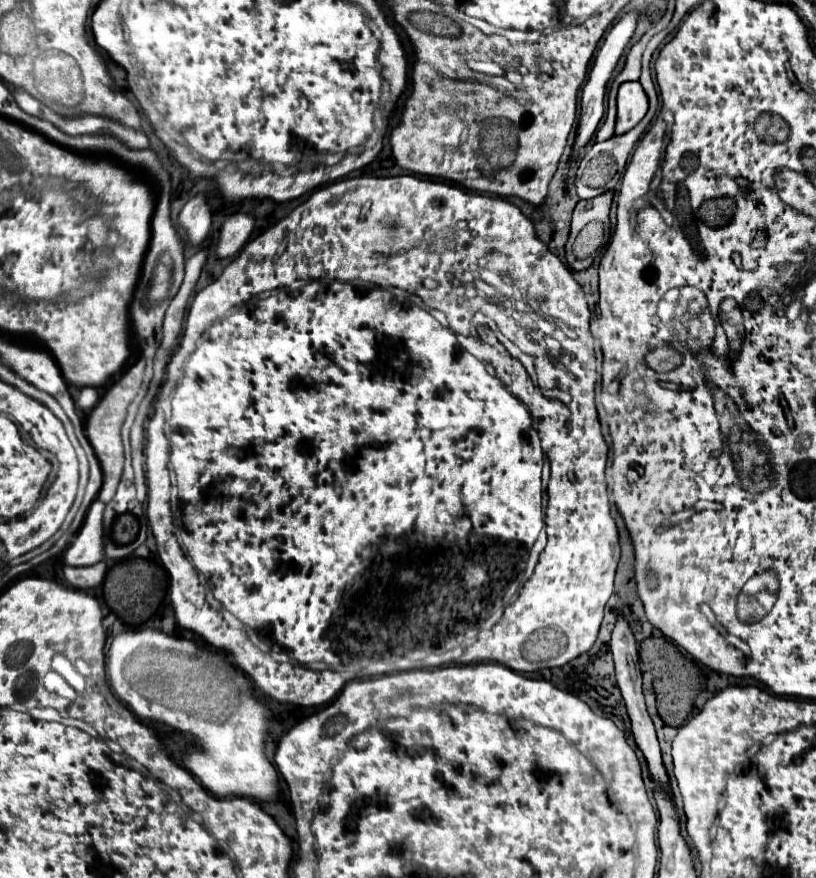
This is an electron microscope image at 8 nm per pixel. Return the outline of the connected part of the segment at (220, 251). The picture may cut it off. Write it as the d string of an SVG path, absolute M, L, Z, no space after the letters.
M235 213L229 217L221 227L221 237L217 241L217 257L231 257L237 255L239 249L249 241L255 229L255 215L251 213Z

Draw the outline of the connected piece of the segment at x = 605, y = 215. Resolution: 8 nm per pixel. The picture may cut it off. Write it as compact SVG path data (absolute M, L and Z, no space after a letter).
M605 191L593 199L579 201L575 211L573 211L573 223L571 223L571 235L567 241L567 251L571 249L577 233L589 223L589 221L603 221L609 225L609 211L611 211L611 201L613 201L613 191Z

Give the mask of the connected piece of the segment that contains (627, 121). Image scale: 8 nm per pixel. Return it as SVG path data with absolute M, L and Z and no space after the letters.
M627 81L617 91L617 127L615 133L633 129L647 113L649 101L637 81Z

